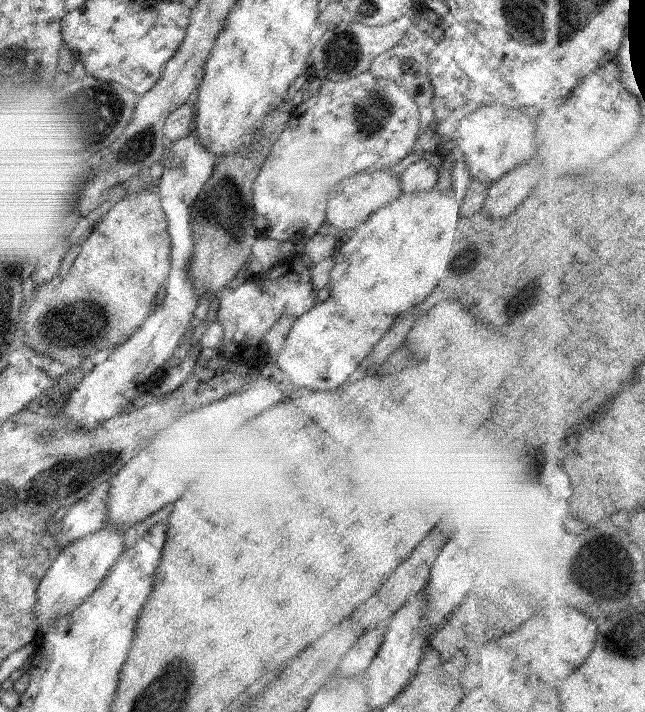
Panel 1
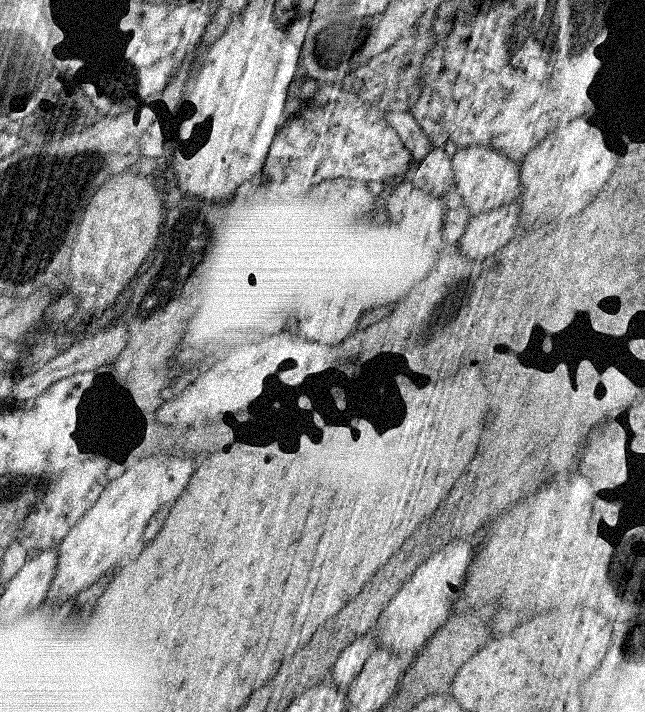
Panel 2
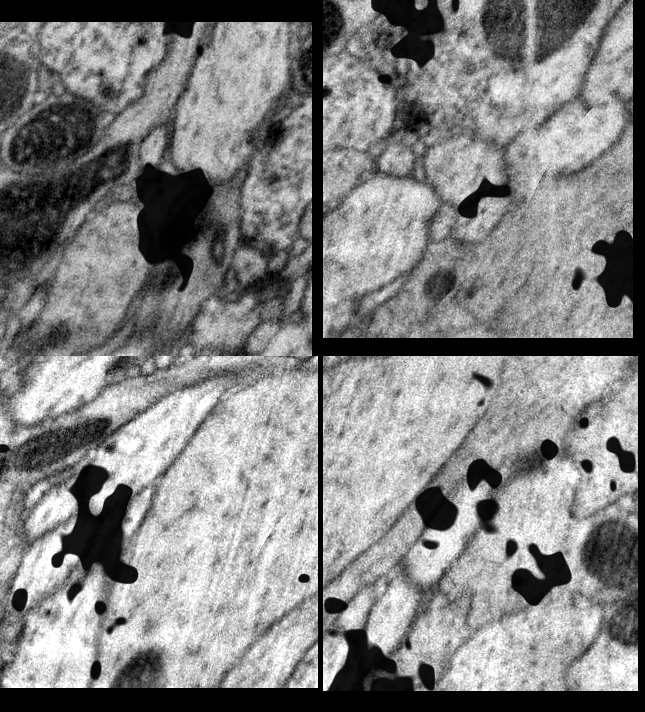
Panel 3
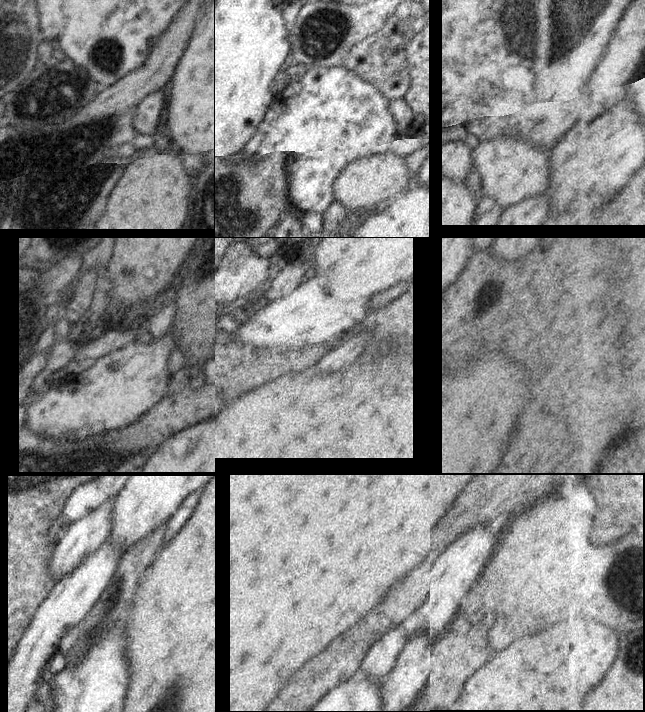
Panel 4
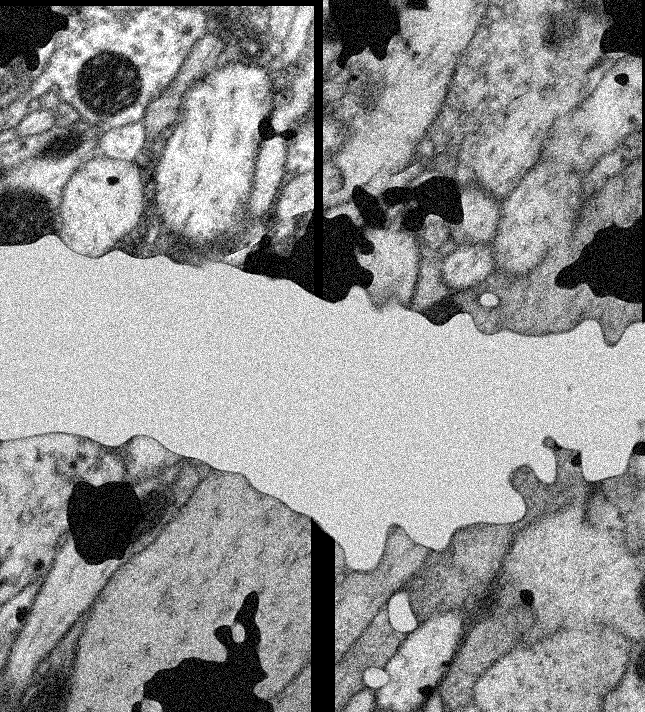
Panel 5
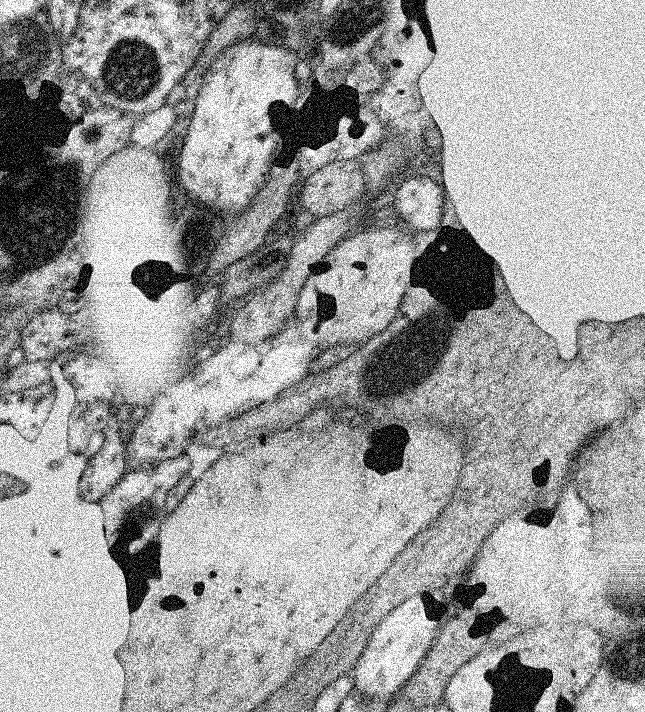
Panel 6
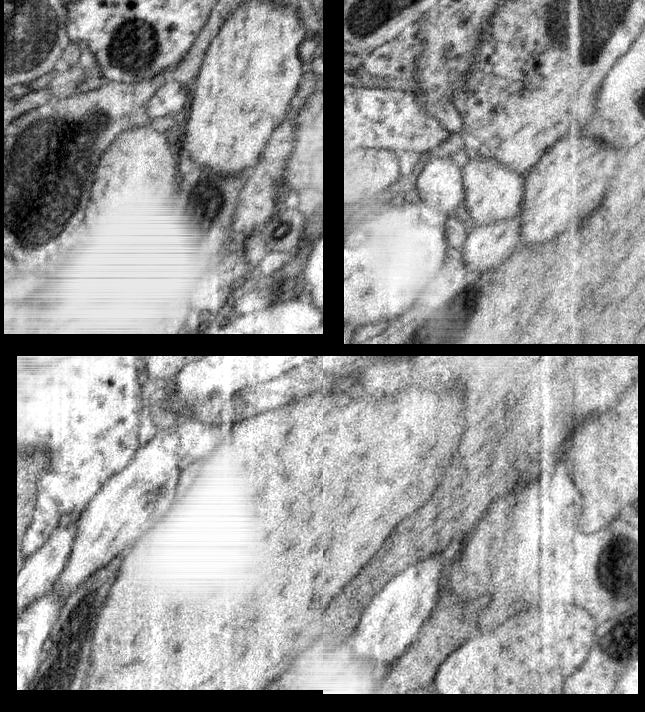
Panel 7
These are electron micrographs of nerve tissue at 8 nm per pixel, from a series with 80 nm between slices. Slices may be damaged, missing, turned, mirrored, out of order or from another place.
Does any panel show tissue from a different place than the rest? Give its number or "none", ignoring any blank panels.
none

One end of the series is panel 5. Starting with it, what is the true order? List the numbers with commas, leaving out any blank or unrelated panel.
5, 6, 7, 2, 4, 3, 1

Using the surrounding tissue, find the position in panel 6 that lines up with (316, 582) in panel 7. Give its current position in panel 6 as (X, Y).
(299, 604)

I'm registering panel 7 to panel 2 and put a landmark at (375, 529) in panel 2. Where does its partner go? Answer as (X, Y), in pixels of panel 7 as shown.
(356, 528)

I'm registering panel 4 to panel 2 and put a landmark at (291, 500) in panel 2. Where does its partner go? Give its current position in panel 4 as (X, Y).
(314, 511)

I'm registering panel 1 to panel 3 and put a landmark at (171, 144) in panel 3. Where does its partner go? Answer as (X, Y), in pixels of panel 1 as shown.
(192, 131)

